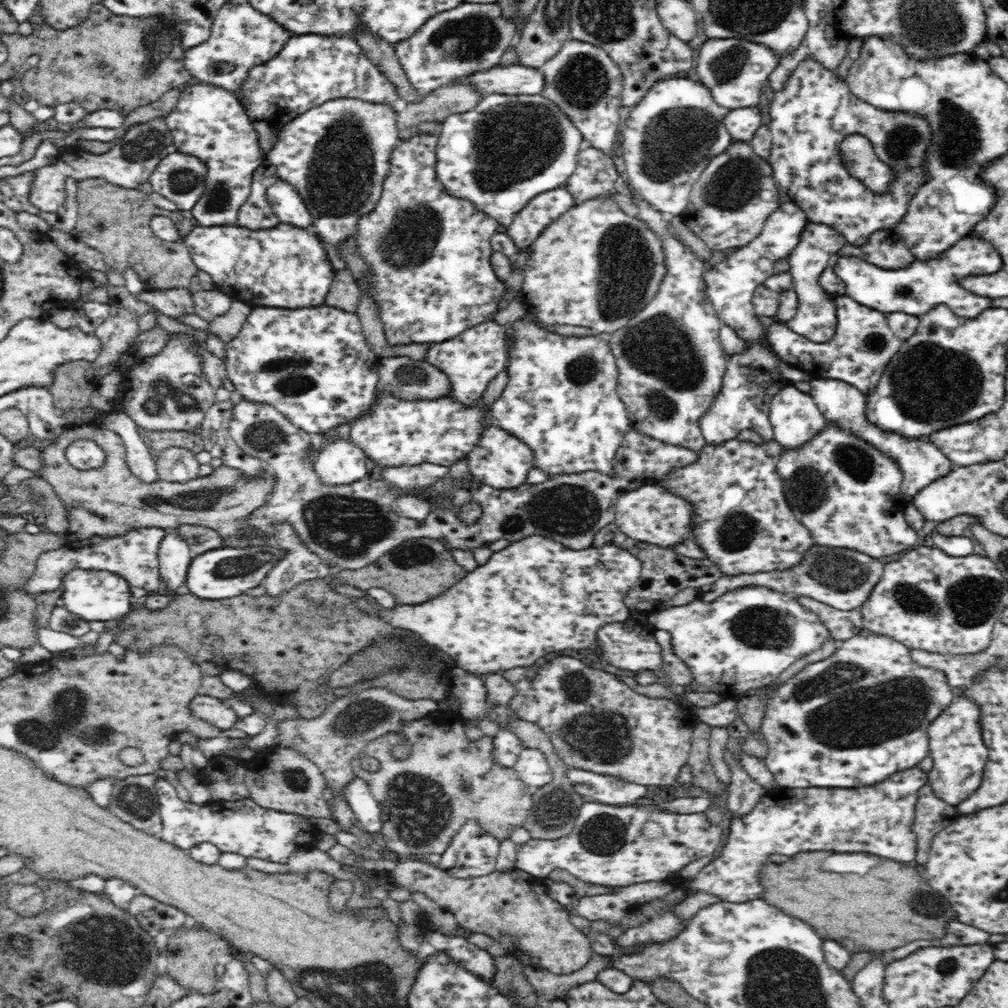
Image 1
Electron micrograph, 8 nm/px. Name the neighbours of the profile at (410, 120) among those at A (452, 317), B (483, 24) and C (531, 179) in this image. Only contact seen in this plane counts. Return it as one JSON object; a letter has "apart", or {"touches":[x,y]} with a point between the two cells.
{"A":{"touches":[410,137]},"B":{"touches":[437,89]},"C":{"touches":[463,111]}}

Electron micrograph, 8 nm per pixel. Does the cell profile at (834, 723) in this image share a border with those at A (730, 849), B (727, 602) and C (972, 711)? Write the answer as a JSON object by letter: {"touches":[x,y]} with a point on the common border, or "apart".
{"A":{"touches":[845,787]},"B":{"touches":[753,687]},"C":{"touches":[933,719]}}

